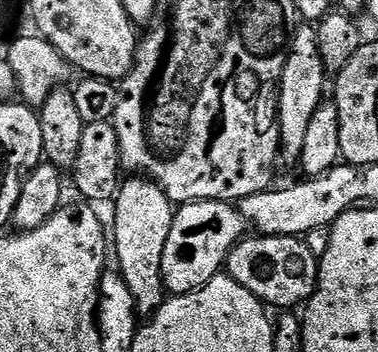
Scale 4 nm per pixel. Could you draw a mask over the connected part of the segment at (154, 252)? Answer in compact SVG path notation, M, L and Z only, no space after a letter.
M132 175L116 190L112 207L110 233L116 236L116 261L120 264L117 265L118 272L124 277L126 287L130 287L137 314L144 319L151 318L166 300L162 251L166 251L166 239L170 239L174 203L156 181L144 175Z

